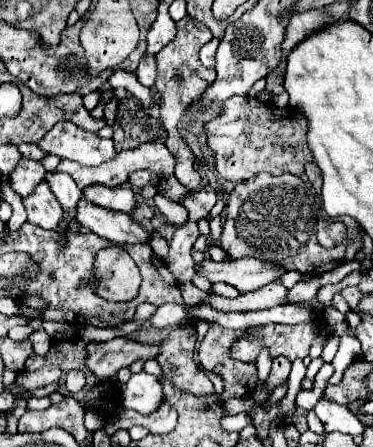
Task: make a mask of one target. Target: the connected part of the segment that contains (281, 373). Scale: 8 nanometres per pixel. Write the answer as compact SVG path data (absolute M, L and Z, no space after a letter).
M284 355L276 357L274 363L272 363L272 371L264 383L264 389L266 391L274 391L278 385L282 385L286 379L288 379L288 373L290 373L290 367L292 367L292 361Z

